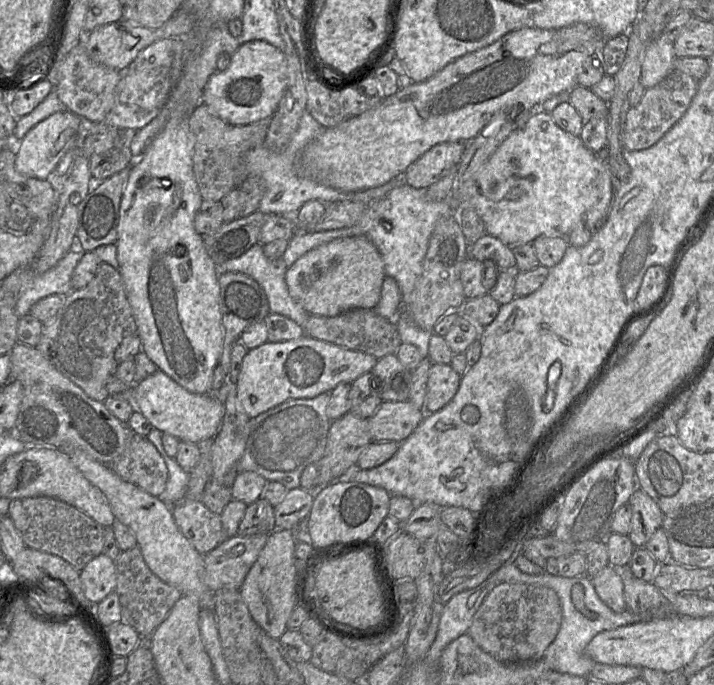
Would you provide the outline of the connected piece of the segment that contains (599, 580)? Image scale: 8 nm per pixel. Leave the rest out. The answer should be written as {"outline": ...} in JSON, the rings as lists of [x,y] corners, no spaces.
{"outline":[[[608,565],[590,578],[601,601],[615,613],[626,610],[623,582],[618,569]]]}

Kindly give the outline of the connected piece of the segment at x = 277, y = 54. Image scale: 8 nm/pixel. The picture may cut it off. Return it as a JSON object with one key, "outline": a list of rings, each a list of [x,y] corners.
{"outline":[[[264,40],[241,45],[224,71],[213,73],[202,95],[202,103],[219,118],[233,125],[248,125],[271,117],[288,86],[288,59],[284,51]]]}

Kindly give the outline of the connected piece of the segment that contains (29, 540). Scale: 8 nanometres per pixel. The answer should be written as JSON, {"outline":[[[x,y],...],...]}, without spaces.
{"outline":[[[48,496],[10,501],[8,516],[26,547],[53,554],[70,563],[79,572],[103,551],[104,527],[77,508]]]}

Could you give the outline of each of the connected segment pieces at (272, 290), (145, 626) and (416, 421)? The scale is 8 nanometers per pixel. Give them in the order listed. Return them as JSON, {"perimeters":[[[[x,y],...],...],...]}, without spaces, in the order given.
{"perimeters":[[[[256,243],[241,256],[221,264],[217,264],[217,275],[219,276],[226,272],[241,272],[249,275],[261,286],[265,292],[269,303],[270,314],[283,315],[303,327],[309,315],[289,294],[285,281],[285,275],[288,267],[284,261],[284,258],[267,258],[263,251],[263,245],[264,244]]],[[[138,546],[122,551],[115,560],[116,593],[121,606],[121,622],[133,627],[140,637],[150,637],[165,620],[182,593],[175,587],[163,582],[146,565]]],[[[383,401],[368,419],[373,442],[392,441],[402,443],[419,426],[426,414],[410,401]]]]}

